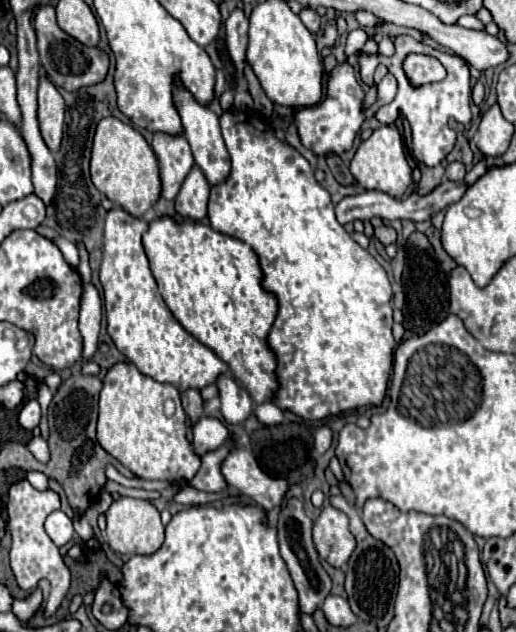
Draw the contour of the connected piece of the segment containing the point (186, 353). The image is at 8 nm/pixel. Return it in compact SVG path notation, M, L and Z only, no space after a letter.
M115 207L105 219L105 245L101 261L101 285L107 313L107 331L117 349L145 375L161 383L171 383L177 389L183 383L183 391L189 387L203 389L227 373L227 365L173 317L165 305L155 277L149 269L149 261L141 243L147 231L147 221L129 215L125 209Z

